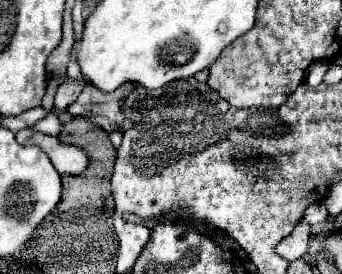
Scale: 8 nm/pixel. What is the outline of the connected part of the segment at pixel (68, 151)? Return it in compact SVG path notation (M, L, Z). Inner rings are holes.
M24 129L16 133L16 141L20 145L38 145L60 175L82 175L88 167L86 153L76 149L76 145L64 145L58 137L36 133L34 129Z

